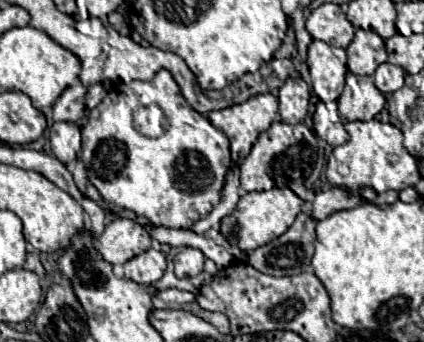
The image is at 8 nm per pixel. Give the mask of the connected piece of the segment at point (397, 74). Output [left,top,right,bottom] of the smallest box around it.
[374,62,406,94]

